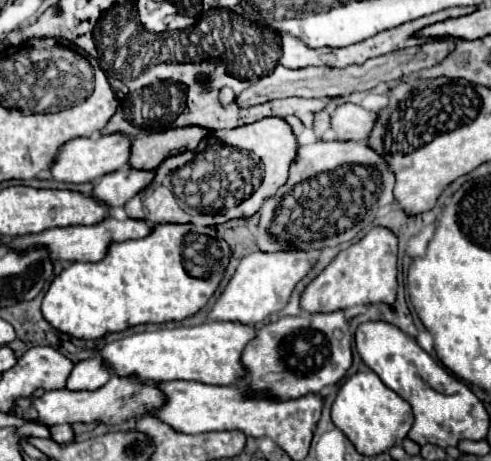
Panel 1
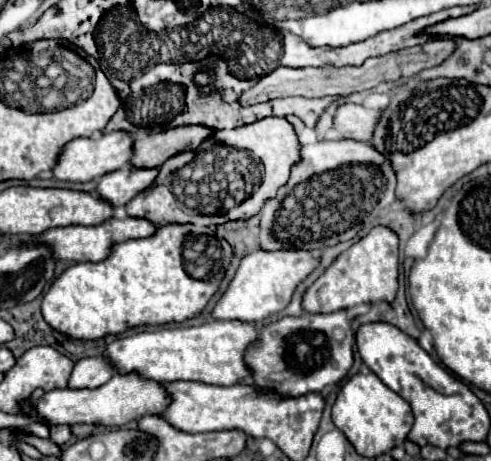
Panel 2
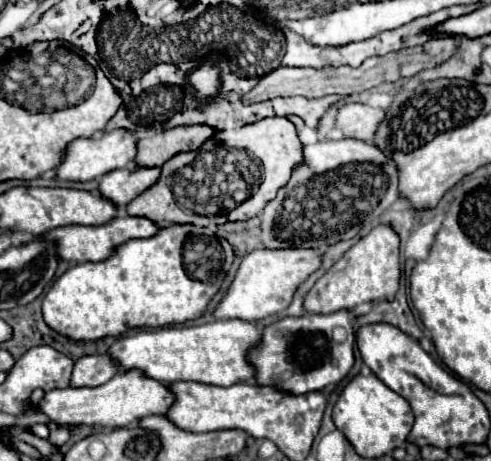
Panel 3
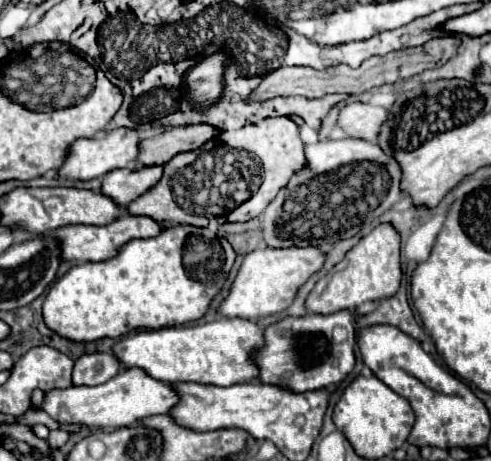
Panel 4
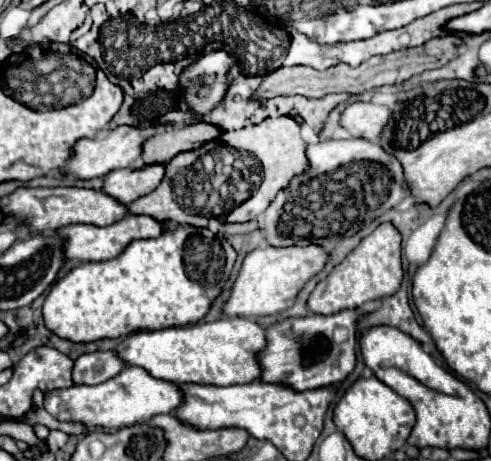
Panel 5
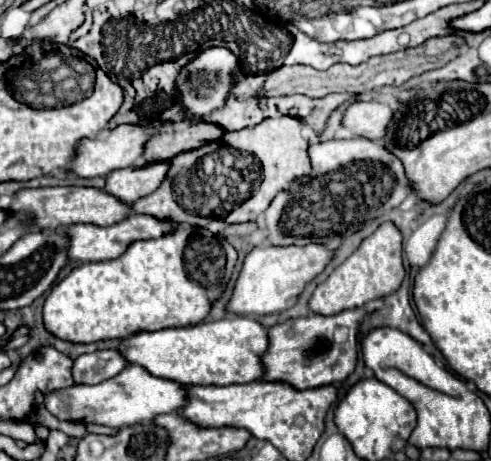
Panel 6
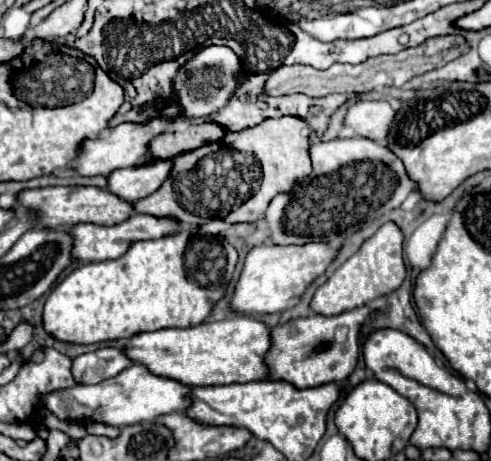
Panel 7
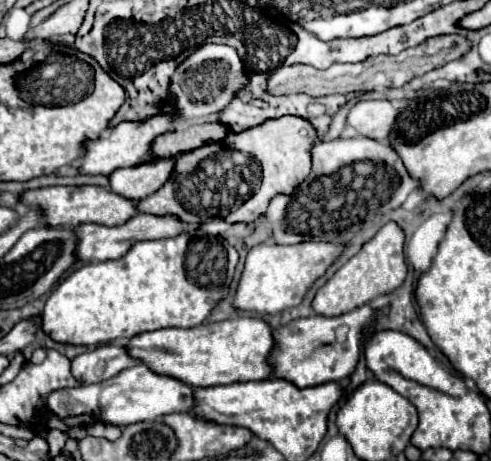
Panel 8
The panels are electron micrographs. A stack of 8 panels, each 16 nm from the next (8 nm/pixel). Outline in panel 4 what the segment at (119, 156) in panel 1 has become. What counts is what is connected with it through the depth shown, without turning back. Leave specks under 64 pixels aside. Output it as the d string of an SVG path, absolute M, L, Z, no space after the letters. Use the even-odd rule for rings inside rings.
M116 128L102 138L78 138L68 146L68 154L64 164L58 168L58 176L70 178L70 180L92 180L112 172L114 168L138 168L136 140L140 138L130 128Z

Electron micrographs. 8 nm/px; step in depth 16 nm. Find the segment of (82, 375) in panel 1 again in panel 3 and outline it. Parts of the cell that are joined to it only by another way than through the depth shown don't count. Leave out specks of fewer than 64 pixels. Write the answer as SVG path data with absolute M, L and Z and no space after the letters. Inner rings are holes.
M108 354L84 356L74 364L70 386L72 388L94 388L108 382L118 372L116 364Z

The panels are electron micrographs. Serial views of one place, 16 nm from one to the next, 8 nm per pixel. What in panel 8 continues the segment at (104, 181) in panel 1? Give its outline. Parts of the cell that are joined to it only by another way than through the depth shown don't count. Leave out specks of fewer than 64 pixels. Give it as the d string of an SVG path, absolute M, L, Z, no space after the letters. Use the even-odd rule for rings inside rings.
M150 160L140 166L118 168L108 176L110 190L126 200L142 200L144 196L152 196L164 180L172 174L174 160Z

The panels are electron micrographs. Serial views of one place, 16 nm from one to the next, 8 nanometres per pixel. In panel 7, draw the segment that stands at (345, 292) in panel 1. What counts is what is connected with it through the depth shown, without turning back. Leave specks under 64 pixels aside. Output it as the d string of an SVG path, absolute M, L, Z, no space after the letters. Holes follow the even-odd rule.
M394 222L382 224L368 240L362 242L356 254L352 254L340 268L334 270L334 274L322 286L316 288L310 300L310 308L322 316L336 316L344 310L364 306L366 302L378 296L392 294L396 288L400 288L406 276L406 268L402 260L402 240L404 236Z

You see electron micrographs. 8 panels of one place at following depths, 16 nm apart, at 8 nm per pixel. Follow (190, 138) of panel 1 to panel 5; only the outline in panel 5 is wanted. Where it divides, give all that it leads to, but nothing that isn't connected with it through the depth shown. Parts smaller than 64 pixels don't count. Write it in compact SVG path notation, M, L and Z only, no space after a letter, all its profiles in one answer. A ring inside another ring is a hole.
M204 122L166 128L164 132L158 132L152 138L144 140L140 158L144 160L144 164L166 164L176 154L186 150L196 150L218 136L220 136L220 130Z

